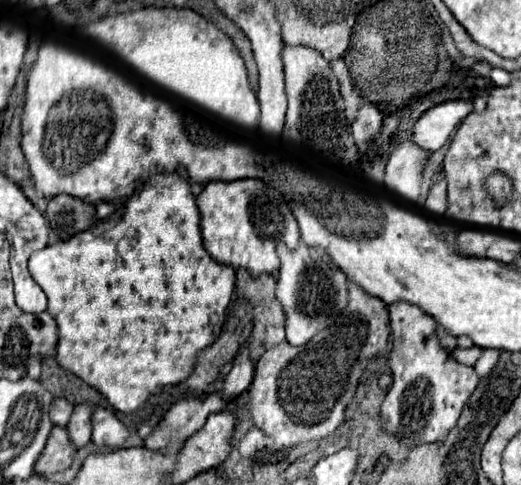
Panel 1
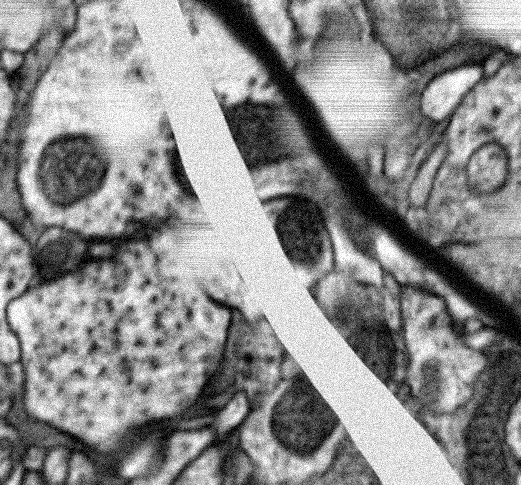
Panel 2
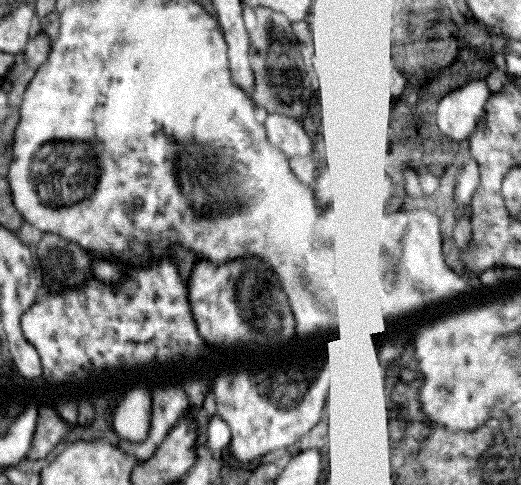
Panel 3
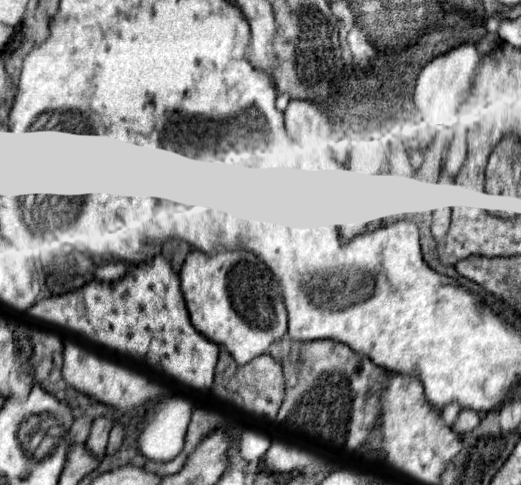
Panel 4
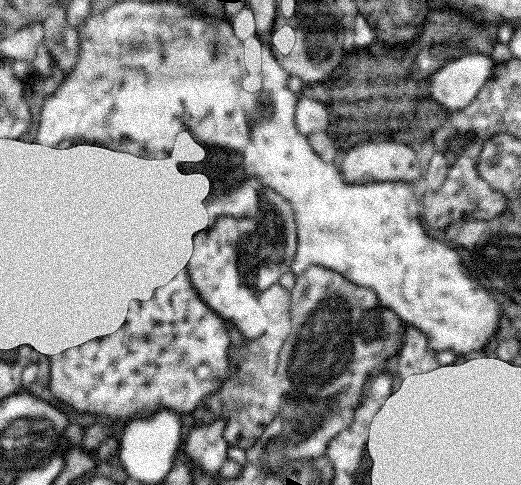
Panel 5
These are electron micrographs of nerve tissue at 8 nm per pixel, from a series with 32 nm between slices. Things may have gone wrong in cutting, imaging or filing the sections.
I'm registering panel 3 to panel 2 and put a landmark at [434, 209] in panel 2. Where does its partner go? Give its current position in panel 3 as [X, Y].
[480, 230]

